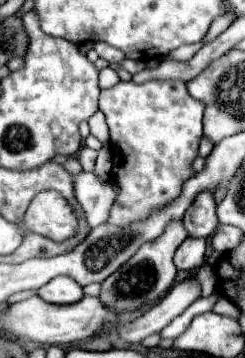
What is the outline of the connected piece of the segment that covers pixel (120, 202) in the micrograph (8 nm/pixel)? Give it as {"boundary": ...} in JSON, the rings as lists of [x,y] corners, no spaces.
{"boundary":[[[151,80],[145,84],[119,82],[117,86],[109,90],[101,90],[99,108],[107,116],[109,136],[111,136],[109,142],[113,148],[111,178],[119,188],[117,198],[111,206],[111,214],[107,218],[107,224],[125,228],[127,224],[145,220],[147,214],[175,200],[181,194],[183,182],[195,174],[191,164],[197,158],[199,140],[203,136],[203,124],[201,124],[203,104],[199,104],[199,100],[189,96],[187,86],[181,80]]]}

